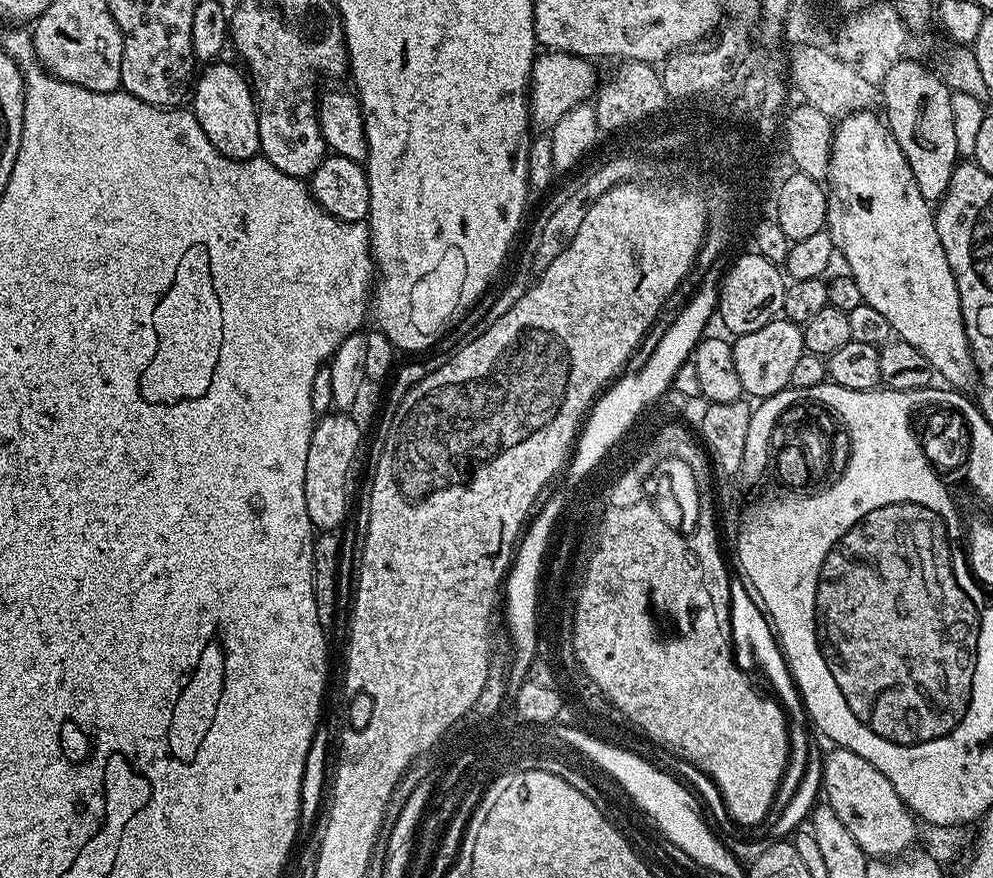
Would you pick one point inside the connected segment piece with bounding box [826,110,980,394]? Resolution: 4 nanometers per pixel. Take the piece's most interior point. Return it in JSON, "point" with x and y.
{"point":[877,217]}

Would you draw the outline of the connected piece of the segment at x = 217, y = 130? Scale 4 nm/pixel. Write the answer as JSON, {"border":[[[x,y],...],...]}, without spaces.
{"border":[[[209,63],[205,67],[208,69],[195,77],[190,111],[196,116],[198,126],[202,126],[206,138],[210,138],[214,150],[231,160],[251,160],[260,150],[254,89],[249,77],[239,67],[220,63]]]}

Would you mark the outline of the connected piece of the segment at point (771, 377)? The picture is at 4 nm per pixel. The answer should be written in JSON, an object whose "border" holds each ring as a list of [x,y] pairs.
{"border":[[[787,318],[771,320],[758,330],[750,330],[750,334],[736,336],[731,345],[738,379],[742,382],[745,393],[749,397],[756,396],[755,398],[773,396],[789,387],[794,366],[806,355],[803,327]]]}

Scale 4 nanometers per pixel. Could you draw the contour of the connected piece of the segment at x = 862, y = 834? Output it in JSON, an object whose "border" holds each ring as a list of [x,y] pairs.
{"border":[[[839,746],[831,750],[824,760],[824,792],[826,803],[842,818],[842,826],[854,834],[854,842],[869,858],[896,858],[907,853],[916,840],[918,820],[898,798],[886,774],[850,750]]]}

